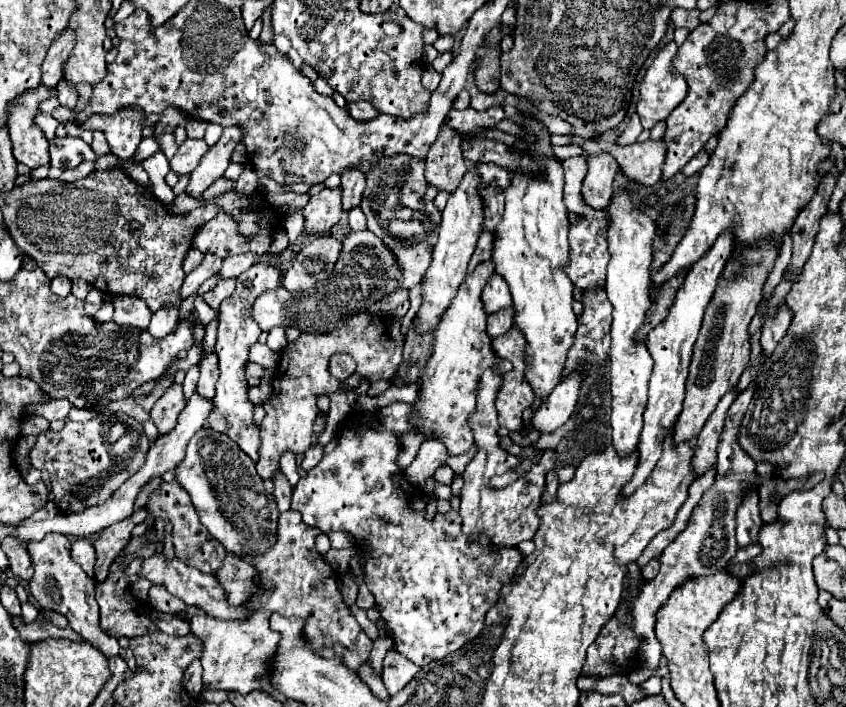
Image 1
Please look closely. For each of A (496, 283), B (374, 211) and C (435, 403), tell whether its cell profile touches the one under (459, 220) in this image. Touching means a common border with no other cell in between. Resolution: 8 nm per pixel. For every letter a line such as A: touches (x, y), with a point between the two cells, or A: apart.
A: apart
B: touches (433, 247)
C: touches (450, 303)

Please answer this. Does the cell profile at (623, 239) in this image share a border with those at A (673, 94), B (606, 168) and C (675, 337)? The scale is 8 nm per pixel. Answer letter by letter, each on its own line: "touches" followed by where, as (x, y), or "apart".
A: apart
B: touches (610, 201)
C: touches (647, 394)

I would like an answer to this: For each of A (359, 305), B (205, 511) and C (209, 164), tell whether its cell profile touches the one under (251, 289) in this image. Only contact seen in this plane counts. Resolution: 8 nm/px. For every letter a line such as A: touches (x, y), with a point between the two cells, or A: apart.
A: touches (253, 304)
B: touches (232, 440)
C: apart

